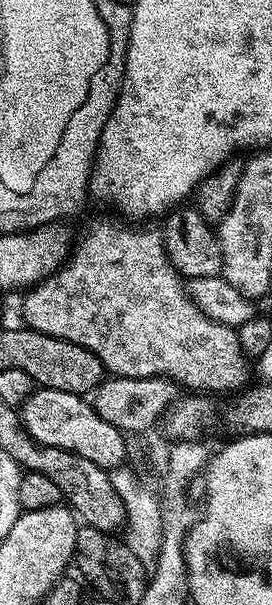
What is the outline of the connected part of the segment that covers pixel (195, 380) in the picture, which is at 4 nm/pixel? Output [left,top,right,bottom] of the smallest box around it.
[24,218,251,392]

